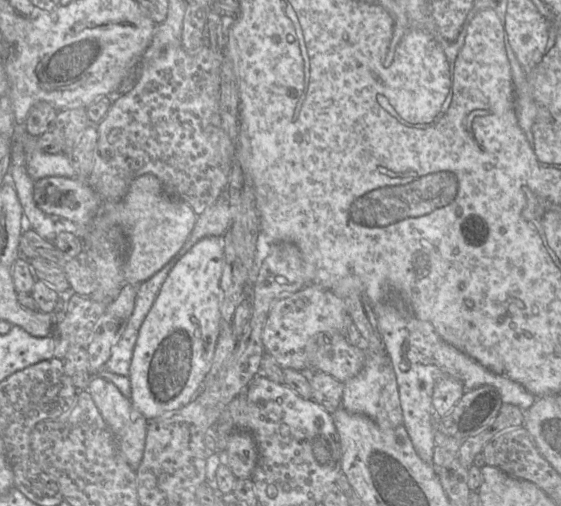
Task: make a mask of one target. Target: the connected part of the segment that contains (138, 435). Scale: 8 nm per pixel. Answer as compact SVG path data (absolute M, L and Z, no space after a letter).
M93 376L86 390L115 436L125 460L133 470L137 471L144 454L149 421L134 408L131 400L125 397L112 382L101 376Z

